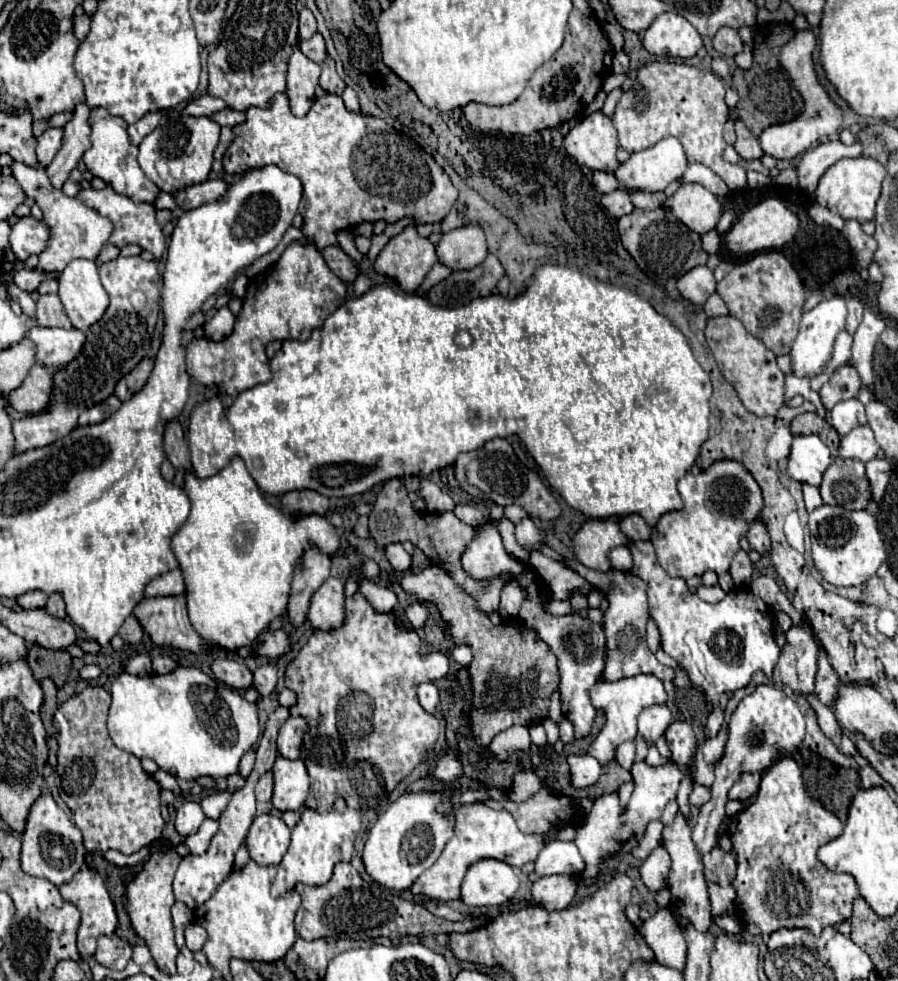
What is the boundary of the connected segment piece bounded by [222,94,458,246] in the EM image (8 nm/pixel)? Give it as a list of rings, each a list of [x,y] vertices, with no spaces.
[[[276,94],[270,108],[248,108],[246,122],[234,126],[234,142],[224,154],[224,170],[228,174],[240,174],[244,168],[262,168],[276,164],[278,168],[296,174],[302,180],[304,194],[300,202],[300,216],[304,218],[302,234],[316,242],[316,246],[336,244],[336,230],[358,226],[362,222],[384,220],[388,224],[410,216],[420,224],[438,224],[452,210],[458,190],[450,182],[448,174],[436,164],[436,160],[416,144],[414,138],[396,132],[382,118],[364,116],[360,112],[346,110],[344,102],[336,94],[324,94],[316,98],[310,112],[298,118],[290,112],[286,94]]]

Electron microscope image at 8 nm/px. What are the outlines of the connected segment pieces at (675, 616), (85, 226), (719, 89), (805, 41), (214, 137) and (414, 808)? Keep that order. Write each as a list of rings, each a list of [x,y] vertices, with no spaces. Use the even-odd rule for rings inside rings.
[[[626,542],[626,546],[634,558],[632,572],[648,584],[650,616],[658,624],[664,652],[670,654],[688,672],[690,680],[700,684],[714,702],[714,710],[708,716],[708,736],[714,736],[722,726],[732,692],[748,686],[756,670],[772,676],[780,648],[772,636],[770,614],[766,612],[764,602],[746,588],[736,588],[722,602],[708,604],[688,590],[684,578],[672,578],[664,572],[650,542]]]
[[[14,162],[12,176],[20,182],[24,194],[28,194],[28,198],[32,198],[40,206],[40,210],[44,212],[42,220],[46,226],[50,226],[50,232],[52,232],[52,238],[50,238],[46,250],[38,256],[40,270],[62,272],[68,266],[68,262],[72,262],[76,258],[96,260],[100,256],[102,248],[108,244],[108,238],[112,234],[112,222],[108,222],[108,218],[96,214],[96,210],[84,206],[76,198],[68,198],[62,190],[56,190],[50,184],[50,180],[42,168],[32,168],[32,166]]]
[[[672,62],[644,64],[638,70],[634,90],[622,94],[612,118],[618,130],[620,146],[628,152],[640,152],[654,146],[662,138],[676,136],[686,148],[688,162],[708,166],[728,184],[730,190],[742,190],[746,188],[746,170],[738,164],[728,164],[722,160],[722,150],[726,146],[722,140],[722,130],[726,120],[728,106],[724,104],[722,80],[712,72]]]
[[[804,30],[804,32],[798,32],[794,36],[794,40],[790,40],[780,52],[780,64],[792,78],[792,86],[796,86],[798,94],[804,98],[804,108],[796,118],[776,124],[776,126],[768,126],[758,138],[764,154],[770,154],[778,160],[792,160],[792,158],[804,154],[806,150],[814,148],[830,132],[836,134],[844,120],[844,110],[828,96],[826,88],[820,84],[818,76],[816,76],[814,60],[812,60],[814,46],[816,46],[816,36],[812,34],[812,30]]]
[[[174,110],[164,112],[160,118],[160,126],[148,134],[138,146],[138,162],[146,176],[158,184],[164,192],[176,192],[178,188],[204,182],[212,170],[214,148],[220,138],[220,126],[210,118],[194,118],[186,114],[178,114]]]
[[[466,790],[464,794],[446,794],[442,792],[406,792],[402,794],[384,814],[378,816],[376,824],[368,832],[368,840],[364,846],[364,866],[366,872],[382,886],[392,888],[392,890],[408,890],[412,882],[426,870],[430,868],[438,856],[442,854],[446,842],[454,834],[456,826],[456,812],[464,804],[472,804],[478,800],[488,798],[486,792],[480,790]],[[442,802],[450,802],[452,810],[450,812],[438,812],[438,806]]]

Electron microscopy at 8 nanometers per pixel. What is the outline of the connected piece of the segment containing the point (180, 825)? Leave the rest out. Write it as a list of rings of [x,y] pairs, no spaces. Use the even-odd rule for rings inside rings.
[[[186,800],[180,806],[174,824],[176,824],[176,830],[178,830],[180,836],[190,836],[200,828],[202,820],[204,820],[204,812],[202,812],[200,804],[192,802],[192,800]]]

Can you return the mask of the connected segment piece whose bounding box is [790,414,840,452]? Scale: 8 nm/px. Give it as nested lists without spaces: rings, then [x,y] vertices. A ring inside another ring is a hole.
[[[802,414],[802,416],[794,418],[792,424],[790,424],[790,430],[792,430],[794,436],[800,436],[800,434],[818,434],[832,448],[832,452],[836,452],[838,446],[840,446],[838,432],[824,418],[816,416],[816,414]]]

